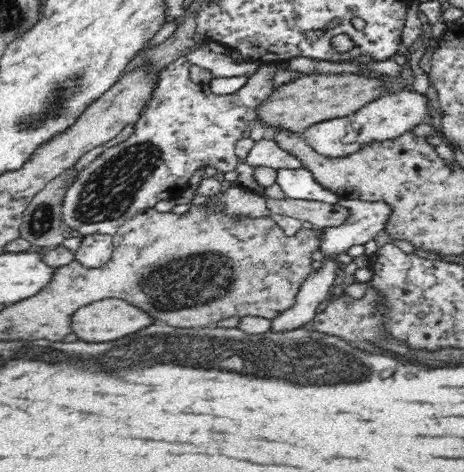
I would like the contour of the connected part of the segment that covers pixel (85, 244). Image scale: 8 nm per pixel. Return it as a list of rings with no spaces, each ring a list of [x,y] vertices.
[[[88,235],[81,237],[74,252],[75,259],[88,268],[104,266],[113,253],[113,235]]]

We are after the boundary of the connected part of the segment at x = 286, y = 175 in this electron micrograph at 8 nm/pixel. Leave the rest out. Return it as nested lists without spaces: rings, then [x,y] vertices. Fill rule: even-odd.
[[[307,168],[278,169],[275,182],[285,196],[294,200],[316,200],[334,204],[341,197],[318,183]]]

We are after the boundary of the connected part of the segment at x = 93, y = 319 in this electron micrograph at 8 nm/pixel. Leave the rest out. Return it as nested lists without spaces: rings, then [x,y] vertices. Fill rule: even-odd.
[[[118,298],[82,305],[72,316],[72,329],[86,342],[117,341],[154,324],[155,318],[144,309]]]

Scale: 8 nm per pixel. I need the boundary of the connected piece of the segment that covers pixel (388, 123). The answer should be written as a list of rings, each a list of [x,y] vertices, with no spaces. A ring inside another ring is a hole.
[[[402,90],[375,98],[361,109],[342,115],[340,118],[317,122],[307,128],[302,133],[302,137],[306,144],[318,154],[325,157],[345,157],[360,150],[364,145],[393,139],[412,130],[430,109],[425,94]]]

